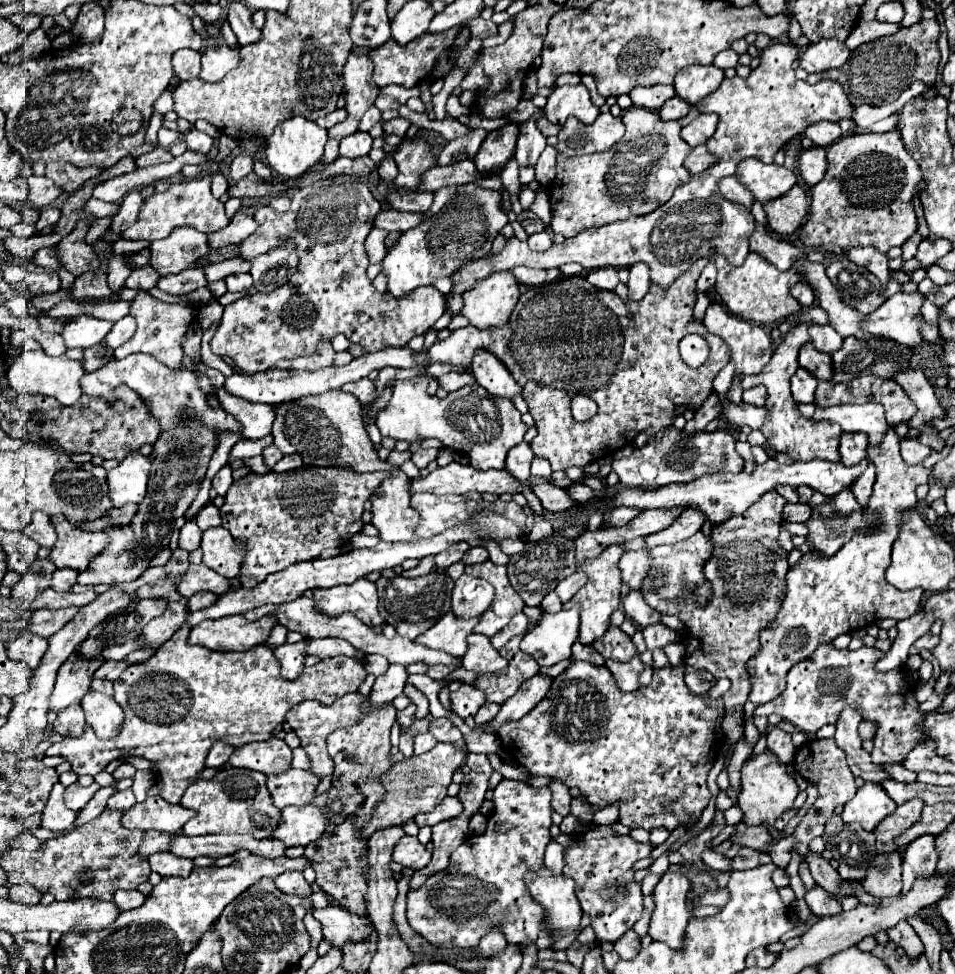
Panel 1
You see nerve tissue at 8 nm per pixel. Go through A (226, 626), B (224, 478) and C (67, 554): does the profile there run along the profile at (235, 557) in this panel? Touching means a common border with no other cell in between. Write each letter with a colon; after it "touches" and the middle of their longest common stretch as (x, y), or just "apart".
A: apart
B: apart
C: apart

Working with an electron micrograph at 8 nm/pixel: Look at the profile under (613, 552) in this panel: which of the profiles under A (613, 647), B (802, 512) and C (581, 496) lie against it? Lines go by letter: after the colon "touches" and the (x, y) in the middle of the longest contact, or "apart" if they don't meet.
A: touches (601, 635)
B: apart
C: apart

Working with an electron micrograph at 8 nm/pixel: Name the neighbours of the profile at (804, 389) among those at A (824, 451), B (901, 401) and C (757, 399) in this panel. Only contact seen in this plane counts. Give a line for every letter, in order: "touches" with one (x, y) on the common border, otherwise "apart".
A: touches (789, 387)
B: touches (814, 391)
C: apart

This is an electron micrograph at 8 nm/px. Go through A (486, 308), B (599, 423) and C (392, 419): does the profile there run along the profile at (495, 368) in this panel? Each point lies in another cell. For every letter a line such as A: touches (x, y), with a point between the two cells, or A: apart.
A: apart
B: touches (502, 363)
C: touches (491, 393)

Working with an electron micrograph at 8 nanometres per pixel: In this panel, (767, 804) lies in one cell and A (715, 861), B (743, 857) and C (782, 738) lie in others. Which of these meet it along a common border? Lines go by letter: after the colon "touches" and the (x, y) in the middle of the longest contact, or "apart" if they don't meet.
A: apart
B: apart
C: touches (776, 757)

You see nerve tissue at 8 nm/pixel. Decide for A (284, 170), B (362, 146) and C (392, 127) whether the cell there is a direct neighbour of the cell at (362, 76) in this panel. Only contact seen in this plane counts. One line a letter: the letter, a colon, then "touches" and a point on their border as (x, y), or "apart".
A: touches (324, 146)
B: touches (341, 139)
C: apart

